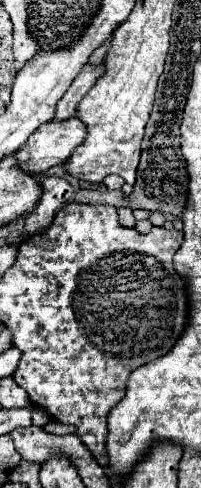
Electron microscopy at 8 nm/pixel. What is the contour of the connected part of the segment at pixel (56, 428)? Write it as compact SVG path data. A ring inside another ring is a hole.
M49 421L49 425L45 425L43 429L53 435L67 435L67 433L73 433L75 425L63 425L61 421Z

